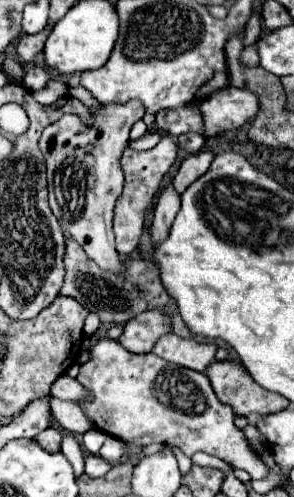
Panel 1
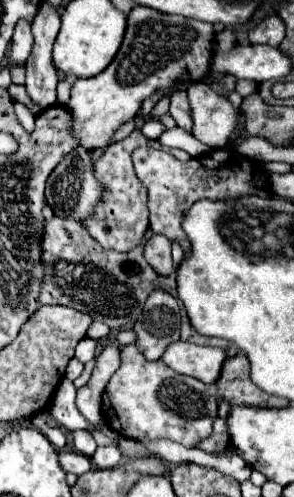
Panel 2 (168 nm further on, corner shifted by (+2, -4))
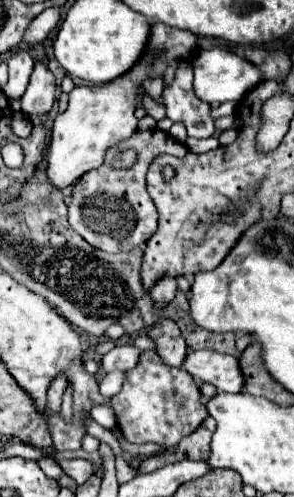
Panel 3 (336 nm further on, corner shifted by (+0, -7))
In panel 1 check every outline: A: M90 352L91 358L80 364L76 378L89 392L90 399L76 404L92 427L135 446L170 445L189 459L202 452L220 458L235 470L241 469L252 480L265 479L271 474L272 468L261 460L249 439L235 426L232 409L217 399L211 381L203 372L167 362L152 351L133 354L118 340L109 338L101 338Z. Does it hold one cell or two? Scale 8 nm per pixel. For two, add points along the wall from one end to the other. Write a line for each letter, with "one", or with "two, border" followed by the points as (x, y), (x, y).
A: one

